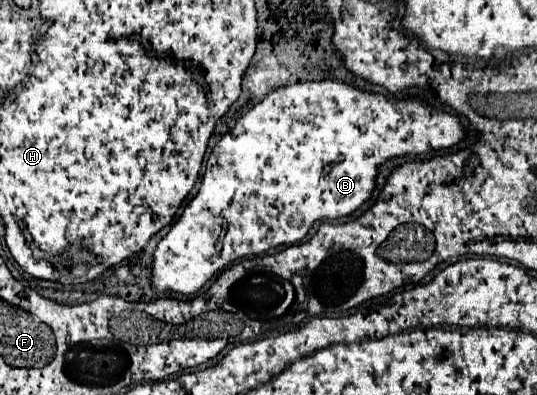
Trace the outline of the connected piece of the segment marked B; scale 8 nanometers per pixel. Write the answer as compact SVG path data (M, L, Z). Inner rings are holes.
M328 79L284 85L244 113L234 129L214 145L198 195L156 245L150 287L158 293L194 295L212 275L230 263L282 245L296 245L316 221L352 215L372 197L378 169L388 159L450 149L464 139L466 129L460 119L448 111L430 107L422 97L388 99L382 93Z

